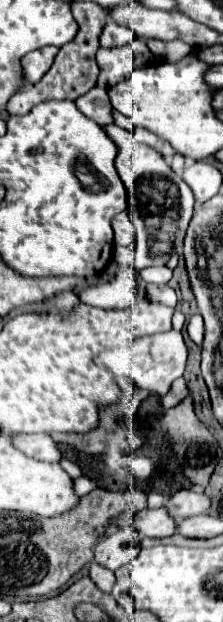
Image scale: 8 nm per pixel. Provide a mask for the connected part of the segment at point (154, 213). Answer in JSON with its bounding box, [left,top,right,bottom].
[104,124,194,270]

